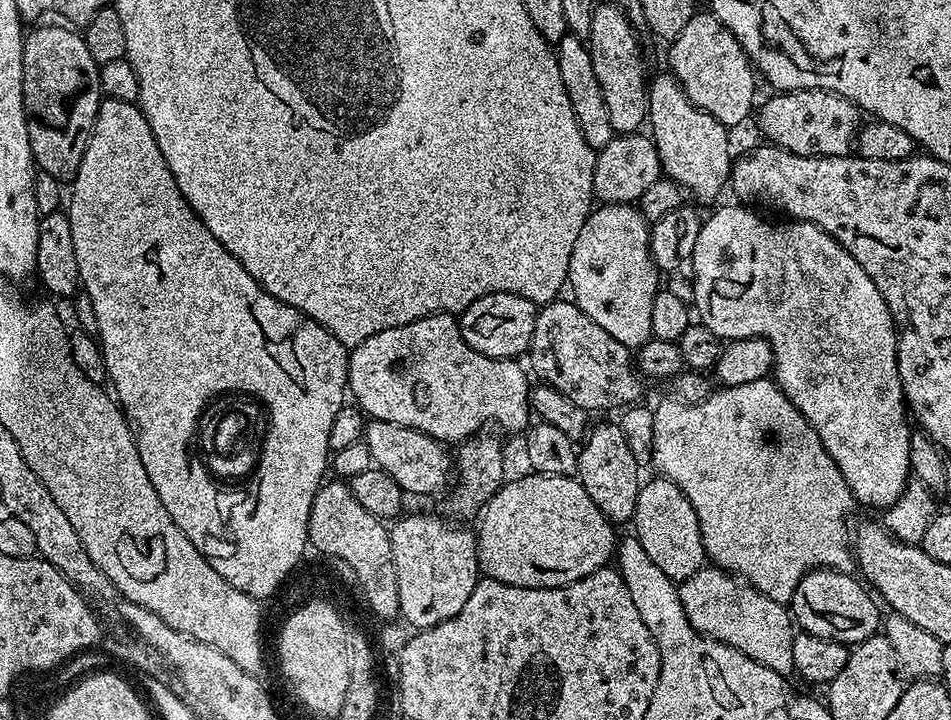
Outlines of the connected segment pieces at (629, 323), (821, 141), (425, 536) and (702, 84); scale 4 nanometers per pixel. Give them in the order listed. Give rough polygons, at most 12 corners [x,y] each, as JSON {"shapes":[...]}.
{"shapes":[[[600,204],[570,254],[571,299],[653,339],[662,273],[639,207]],[[837,92],[772,94],[754,121],[799,156],[847,156],[862,113]],[[404,514],[390,528],[400,616],[454,618],[482,576],[476,532]],[[711,11],[671,41],[669,69],[694,106],[732,130],[758,76]]]}

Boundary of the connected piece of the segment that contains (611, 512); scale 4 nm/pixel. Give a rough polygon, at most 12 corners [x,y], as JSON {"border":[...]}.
{"border":[[619,423],[579,445],[578,479],[613,525],[633,519],[642,465]]}

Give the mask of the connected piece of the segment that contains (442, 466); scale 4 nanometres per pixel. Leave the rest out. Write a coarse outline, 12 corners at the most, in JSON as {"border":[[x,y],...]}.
{"border":[[369,419],[373,465],[405,493],[449,483],[453,457],[433,436]]}

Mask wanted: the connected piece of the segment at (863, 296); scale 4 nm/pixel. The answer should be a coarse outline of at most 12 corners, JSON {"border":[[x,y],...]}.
{"border":[[701,223],[699,323],[759,336],[857,505],[910,483],[898,325],[830,234]]}

